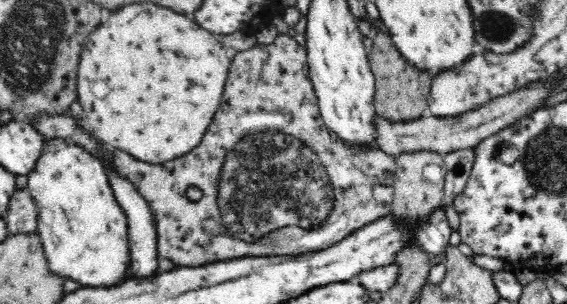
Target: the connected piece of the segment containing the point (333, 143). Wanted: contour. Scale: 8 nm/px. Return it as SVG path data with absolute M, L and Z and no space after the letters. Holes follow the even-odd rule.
M277 34L275 40L271 44L256 44L249 50L239 51L235 53L235 58L232 58L230 70L227 76L227 84L223 90L223 100L219 110L213 116L213 124L207 128L207 134L201 138L199 146L193 148L191 152L178 155L167 162L159 164L140 161L138 158L132 157L129 153L123 152L113 148L107 148L101 141L98 142L96 138L92 138L88 132L82 132L80 126L73 121L73 117L63 116L61 114L37 114L31 116L30 121L45 139L61 138L65 141L71 141L77 145L83 146L94 157L99 156L99 150L102 154L110 156L114 168L118 170L119 174L124 174L124 177L131 181L139 194L147 200L153 219L156 224L157 242L158 242L158 258L168 258L176 267L196 267L211 264L212 262L219 262L224 260L231 260L233 258L241 257L269 257L269 256L297 256L302 255L303 252L310 253L320 250L325 250L328 246L343 240L347 235L354 233L355 230L361 228L377 220L387 216L391 213L394 200L394 182L396 173L396 160L394 156L383 152L377 146L356 146L356 144L347 144L341 141L339 135L331 131L322 119L318 98L316 97L315 88L309 77L307 53L305 47L297 44L293 37L288 35ZM189 186L197 186L203 191L203 198L199 202L191 202L187 198L187 188Z

